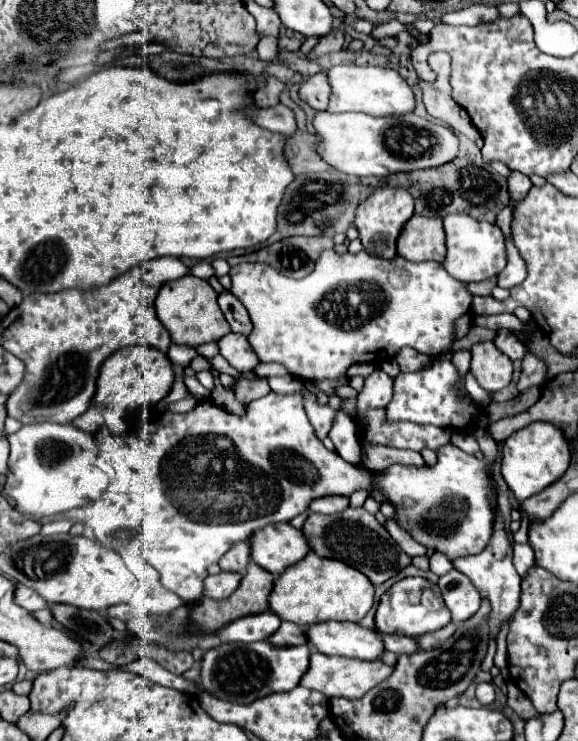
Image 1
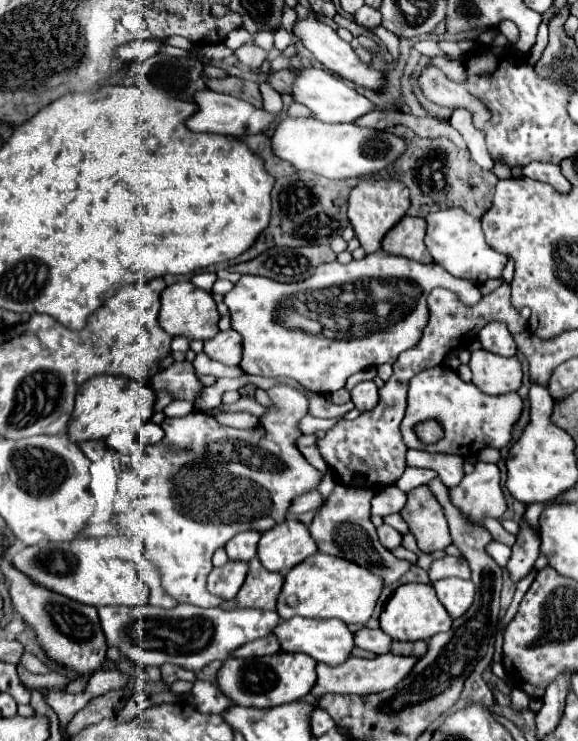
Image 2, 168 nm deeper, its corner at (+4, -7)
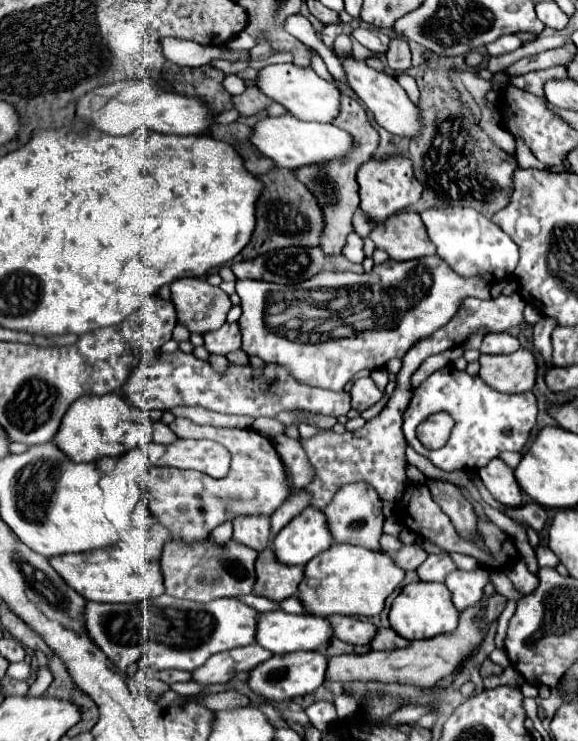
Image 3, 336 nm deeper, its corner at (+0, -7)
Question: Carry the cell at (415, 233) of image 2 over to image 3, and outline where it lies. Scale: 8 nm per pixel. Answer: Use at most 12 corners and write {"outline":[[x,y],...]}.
{"outline":[[399,213],[369,237],[395,261],[437,253],[419,213]]}

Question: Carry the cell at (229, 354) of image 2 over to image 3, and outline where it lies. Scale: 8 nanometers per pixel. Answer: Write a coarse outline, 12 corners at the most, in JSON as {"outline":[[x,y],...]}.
{"outline":[[237,323],[205,333],[205,349],[229,355],[241,349]]}

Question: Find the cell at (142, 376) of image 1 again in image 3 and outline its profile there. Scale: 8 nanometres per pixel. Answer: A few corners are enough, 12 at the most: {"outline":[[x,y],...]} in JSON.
{"outline":[[121,393],[79,397],[55,445],[73,461],[137,447],[149,415]]}

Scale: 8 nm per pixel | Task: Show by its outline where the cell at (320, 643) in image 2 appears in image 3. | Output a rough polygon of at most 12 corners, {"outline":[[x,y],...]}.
{"outline":[[261,613],[255,643],[271,653],[323,651],[329,619]]}

